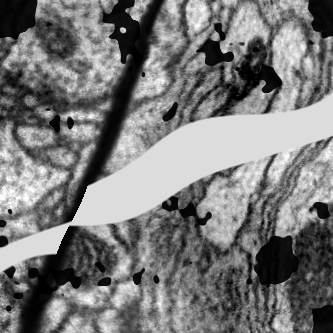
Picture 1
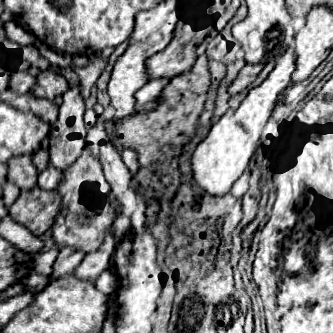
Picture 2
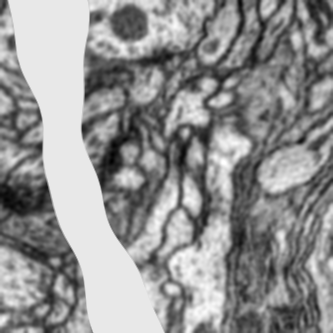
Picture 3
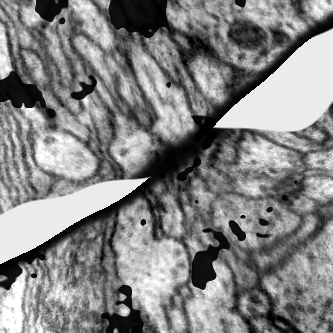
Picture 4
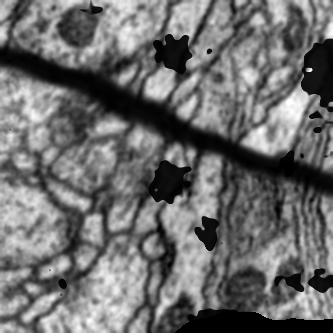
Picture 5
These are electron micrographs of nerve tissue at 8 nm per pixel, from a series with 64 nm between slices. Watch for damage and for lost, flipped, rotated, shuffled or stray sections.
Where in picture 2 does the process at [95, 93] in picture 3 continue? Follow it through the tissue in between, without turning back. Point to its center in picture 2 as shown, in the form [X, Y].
[49, 84]

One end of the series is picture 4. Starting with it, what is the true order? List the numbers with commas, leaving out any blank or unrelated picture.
4, 3, 5, 2, 1

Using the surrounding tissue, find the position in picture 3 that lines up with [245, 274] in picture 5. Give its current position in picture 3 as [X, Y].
[245, 321]

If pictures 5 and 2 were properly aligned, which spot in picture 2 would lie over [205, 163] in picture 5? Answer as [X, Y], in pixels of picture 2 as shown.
[148, 202]

